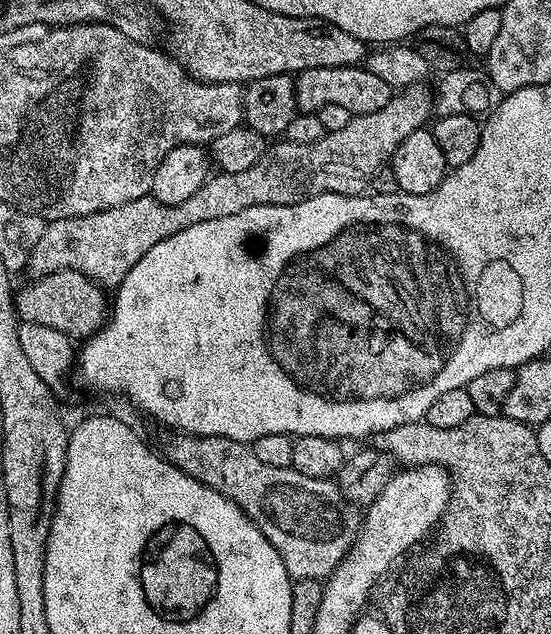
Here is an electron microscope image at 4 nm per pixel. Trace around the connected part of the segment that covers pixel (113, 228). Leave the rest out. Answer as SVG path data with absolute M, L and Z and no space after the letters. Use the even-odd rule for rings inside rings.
M424 86L405 88L393 95L382 110L353 116L344 129L325 132L318 142L273 143L276 145L273 148L271 145L250 170L217 171L209 175L202 190L186 198L186 202L163 204L149 194L134 198L134 202L122 202L122 206L110 210L45 223L43 234L32 248L27 271L39 278L62 270L74 270L86 274L105 289L115 290L126 274L134 270L134 262L142 259L153 246L158 246L158 242L178 234L178 230L186 230L186 226L198 226L198 222L210 222L210 218L242 214L242 210L250 210L250 206L297 204L327 192L361 195L373 174L385 167L394 150L402 146L402 138L429 123L428 115L431 117L434 112L434 96L426 89Z

